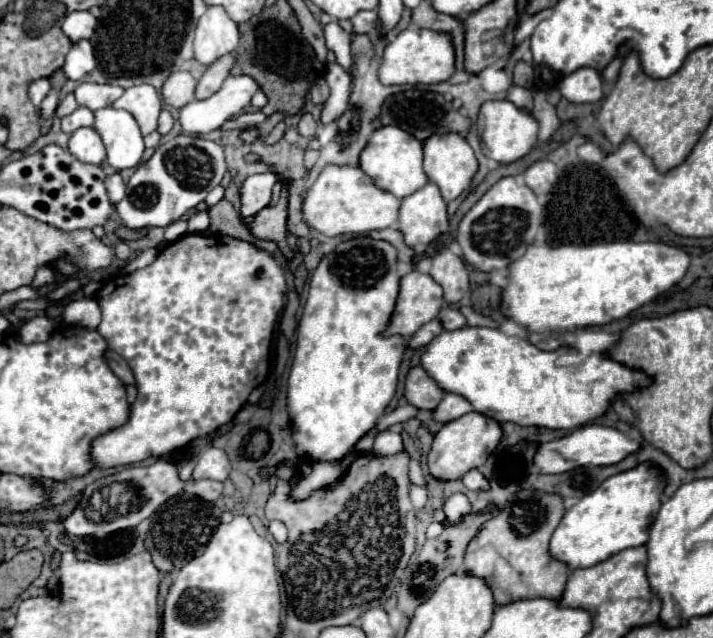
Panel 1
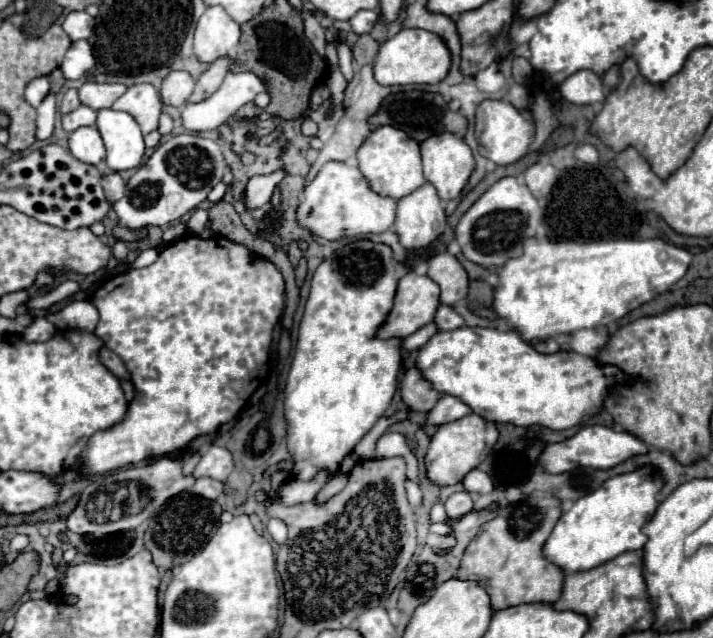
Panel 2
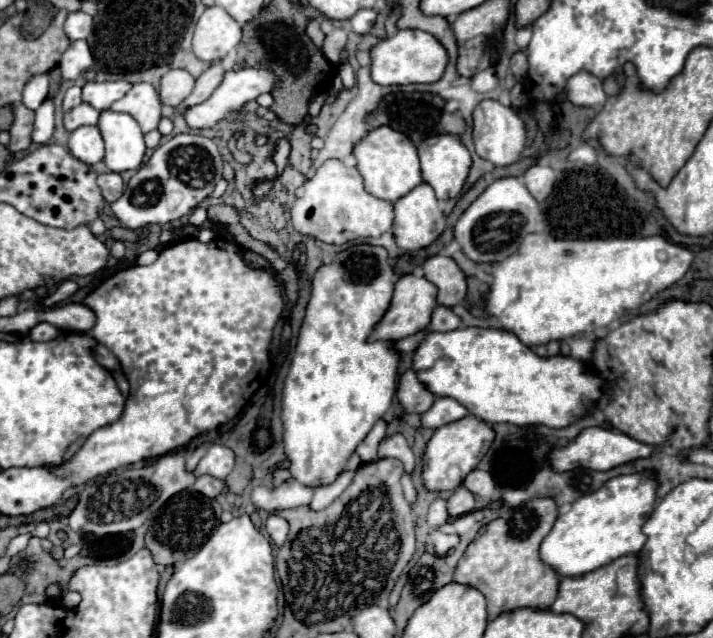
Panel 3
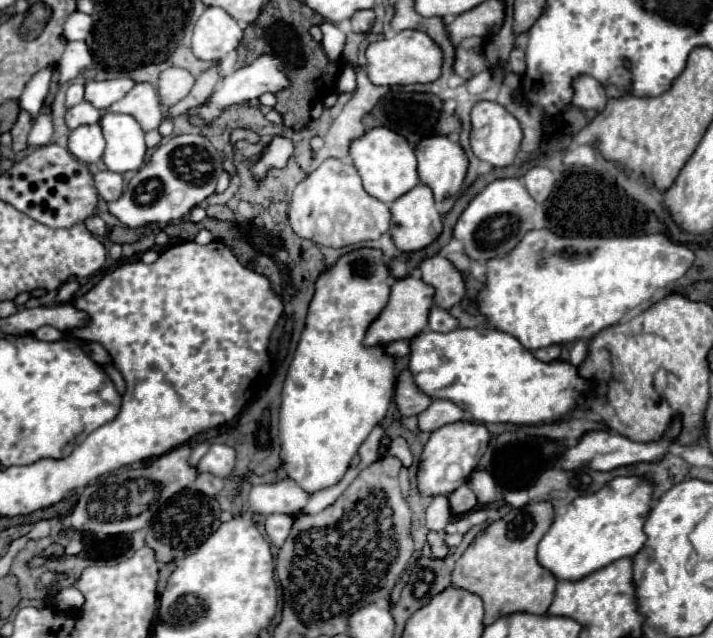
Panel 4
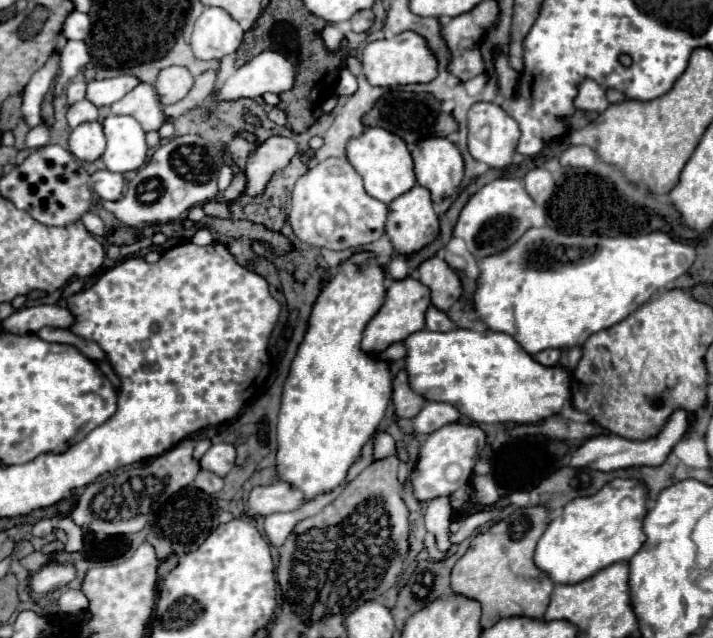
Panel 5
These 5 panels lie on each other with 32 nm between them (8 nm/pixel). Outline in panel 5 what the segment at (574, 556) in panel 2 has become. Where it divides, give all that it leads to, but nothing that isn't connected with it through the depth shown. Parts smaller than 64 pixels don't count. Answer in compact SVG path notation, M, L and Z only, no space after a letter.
M624 478L612 480L610 488L612 490L600 490L596 496L586 496L568 502L564 506L564 512L548 524L546 532L538 540L538 546L534 550L534 564L554 584L578 584L582 580L588 580L592 574L596 574L602 568L630 560L642 548L644 532L640 532L640 520L644 520L646 516L648 490L638 480L624 480Z

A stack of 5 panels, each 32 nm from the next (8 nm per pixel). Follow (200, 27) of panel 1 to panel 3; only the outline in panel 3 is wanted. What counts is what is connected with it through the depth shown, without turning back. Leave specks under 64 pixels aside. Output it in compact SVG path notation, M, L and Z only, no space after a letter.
M210 6L200 16L194 28L192 52L206 62L222 60L238 46L242 38L240 24L220 6Z

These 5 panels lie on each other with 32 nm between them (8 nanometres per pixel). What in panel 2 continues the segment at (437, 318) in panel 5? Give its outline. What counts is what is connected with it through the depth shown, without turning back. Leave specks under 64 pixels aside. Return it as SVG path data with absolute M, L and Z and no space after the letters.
M440 306L434 314L434 324L438 330L446 332L446 330L456 330L460 326L464 326L464 318L460 314L456 314L450 306Z

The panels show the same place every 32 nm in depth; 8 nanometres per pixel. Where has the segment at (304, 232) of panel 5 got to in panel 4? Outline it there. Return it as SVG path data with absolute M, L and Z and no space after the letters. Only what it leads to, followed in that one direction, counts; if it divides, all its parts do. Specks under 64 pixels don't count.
M338 158L324 160L314 172L298 182L288 212L290 226L300 238L328 248L344 248L366 240L378 240L388 232L388 216L390 208L364 192L356 168Z

